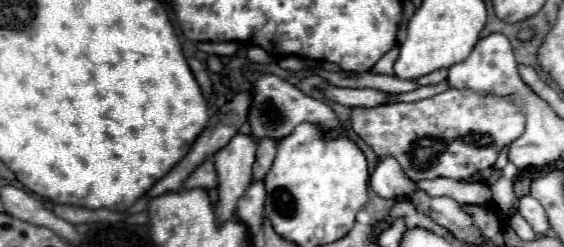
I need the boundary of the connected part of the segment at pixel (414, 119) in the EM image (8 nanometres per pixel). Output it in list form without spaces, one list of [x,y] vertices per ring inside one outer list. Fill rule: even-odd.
[[[449,88],[443,94],[417,102],[353,108],[351,128],[377,156],[393,154],[401,162],[405,174],[413,180],[439,176],[463,180],[477,170],[493,166],[503,146],[523,134],[525,114],[509,98]]]

